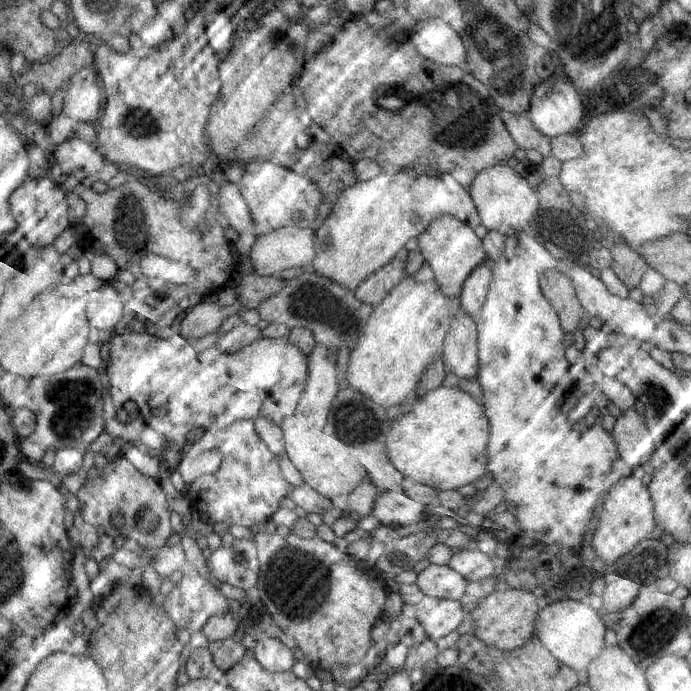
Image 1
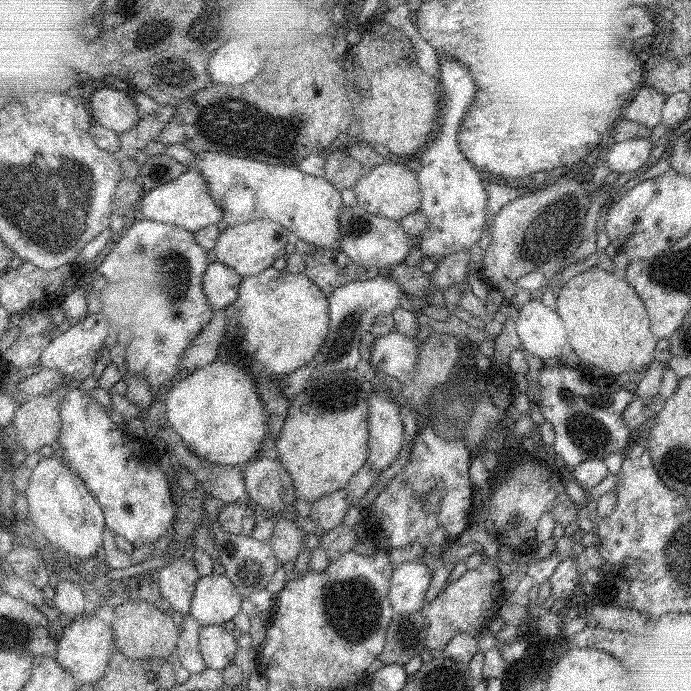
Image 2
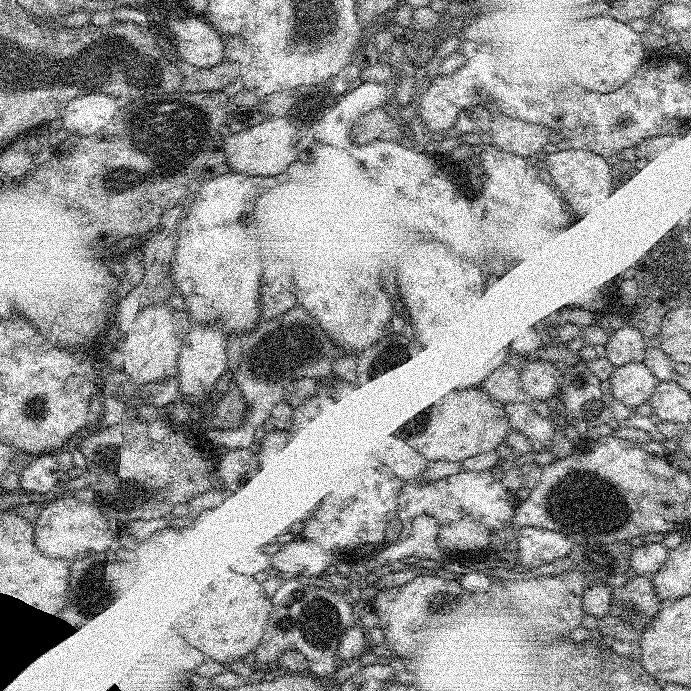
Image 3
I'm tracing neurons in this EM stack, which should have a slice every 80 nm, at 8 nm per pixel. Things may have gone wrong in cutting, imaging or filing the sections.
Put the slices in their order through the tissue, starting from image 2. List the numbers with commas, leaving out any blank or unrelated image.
2, 3, 1

